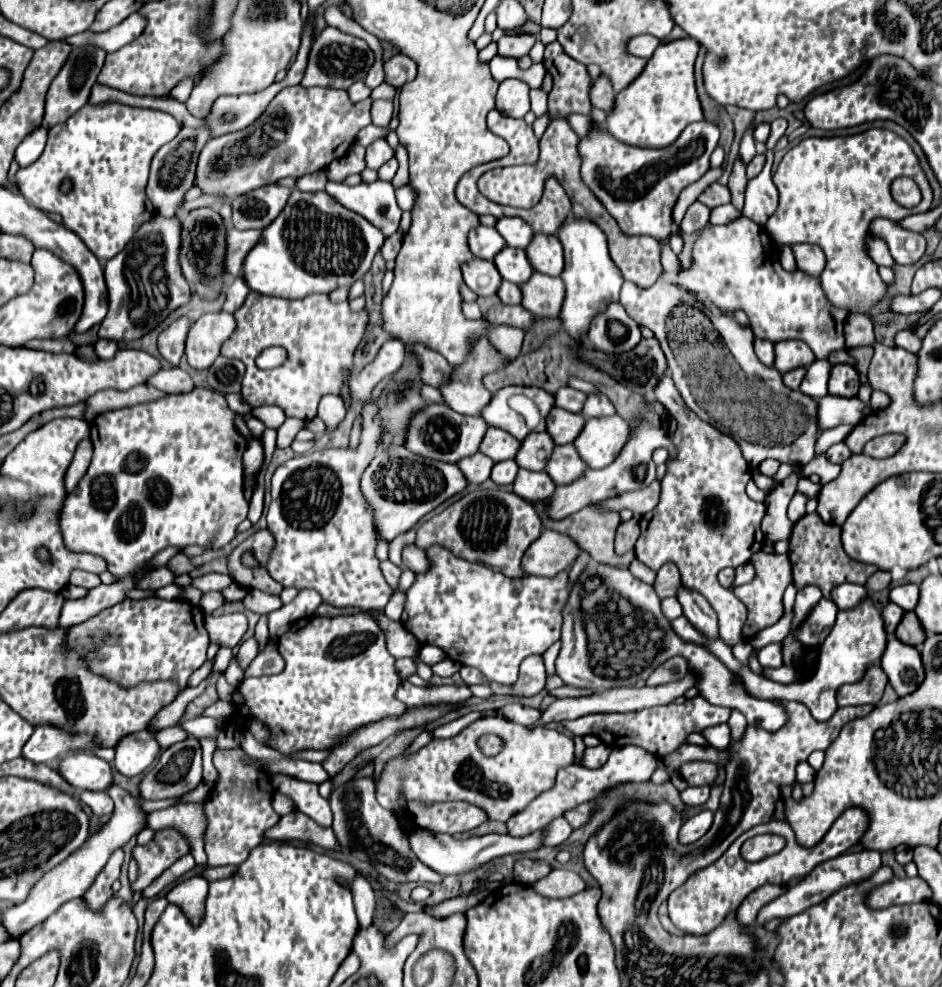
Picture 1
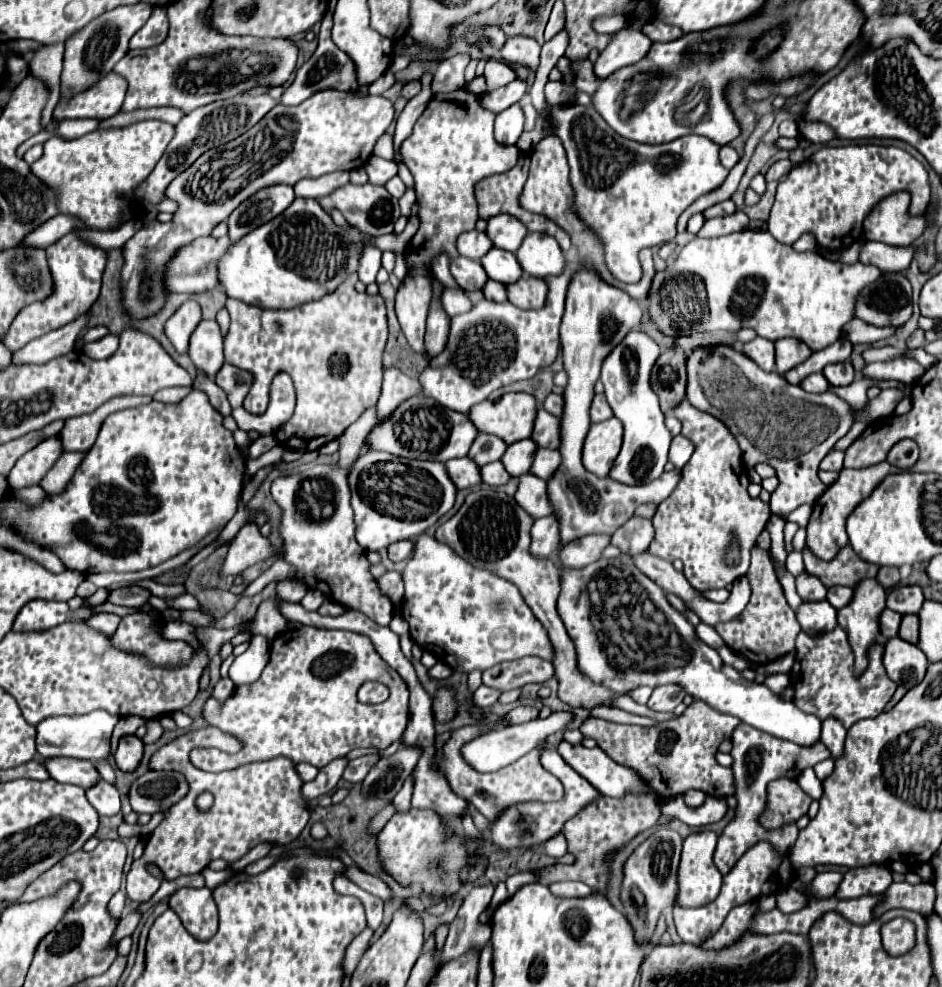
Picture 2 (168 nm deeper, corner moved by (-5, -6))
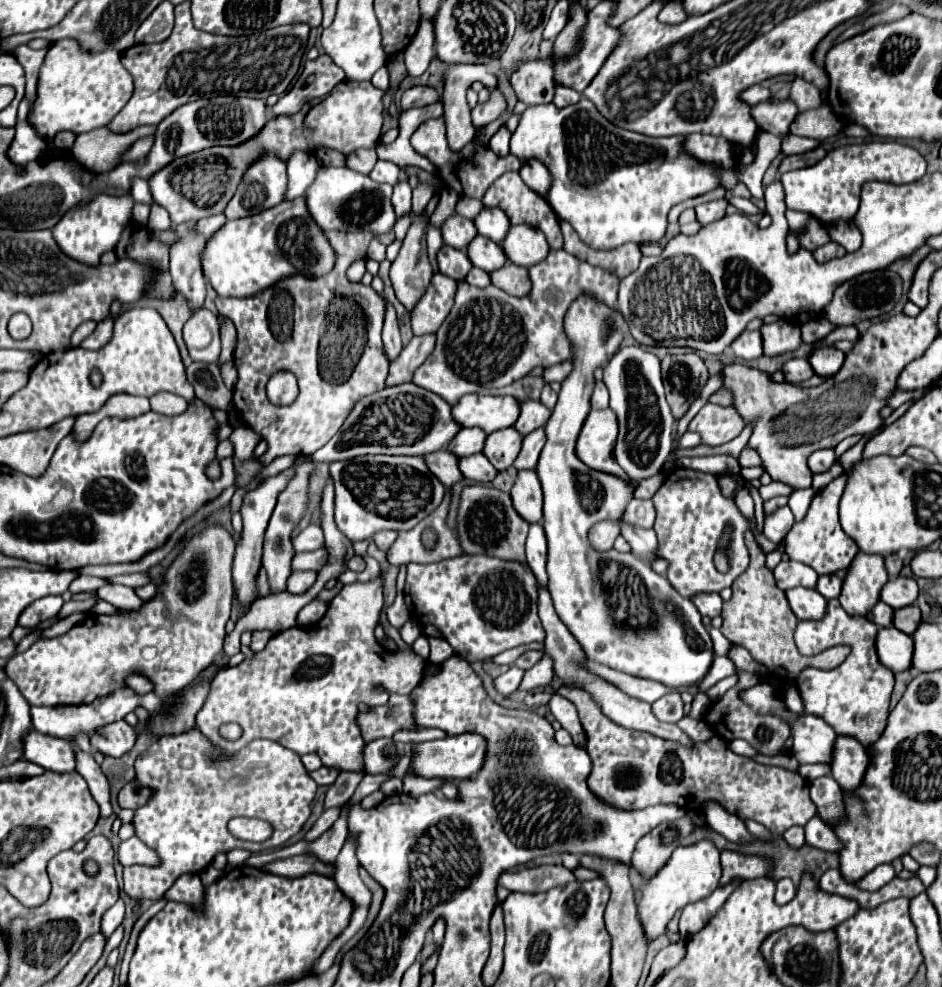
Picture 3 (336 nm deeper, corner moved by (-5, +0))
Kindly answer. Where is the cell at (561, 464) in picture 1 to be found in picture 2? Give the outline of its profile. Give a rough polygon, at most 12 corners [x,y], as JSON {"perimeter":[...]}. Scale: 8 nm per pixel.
{"perimeter":[[538,448],[530,472],[550,480],[560,466],[560,452]]}

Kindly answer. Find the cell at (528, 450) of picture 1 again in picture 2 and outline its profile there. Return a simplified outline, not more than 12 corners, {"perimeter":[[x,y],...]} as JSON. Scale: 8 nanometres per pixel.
{"perimeter":[[536,442],[508,446],[502,464],[510,476],[530,474]]}

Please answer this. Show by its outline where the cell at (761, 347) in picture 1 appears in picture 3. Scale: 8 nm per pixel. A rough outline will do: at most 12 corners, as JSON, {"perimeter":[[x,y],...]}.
{"perimeter":[[744,330],[734,342],[736,358],[754,360],[762,356],[758,330]]}

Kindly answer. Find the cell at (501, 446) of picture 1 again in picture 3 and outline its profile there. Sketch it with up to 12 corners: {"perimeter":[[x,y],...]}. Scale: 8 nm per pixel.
{"perimeter":[[462,428],[446,448],[454,456],[482,452],[486,432]]}

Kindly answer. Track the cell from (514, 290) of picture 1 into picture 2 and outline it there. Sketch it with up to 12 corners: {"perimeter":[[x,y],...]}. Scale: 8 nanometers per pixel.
{"perimeter":[[488,280],[482,292],[488,300],[506,302],[506,284]]}

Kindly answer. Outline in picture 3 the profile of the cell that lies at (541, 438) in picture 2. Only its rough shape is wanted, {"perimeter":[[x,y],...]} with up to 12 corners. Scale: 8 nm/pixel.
{"perimeter":[[534,400],[520,402],[514,428],[522,436],[544,426],[550,410]]}

